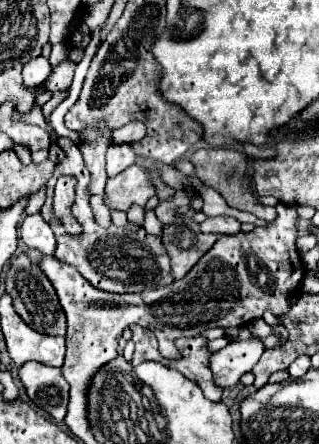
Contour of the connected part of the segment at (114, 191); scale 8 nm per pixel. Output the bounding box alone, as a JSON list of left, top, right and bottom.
[105,166,155,212]

